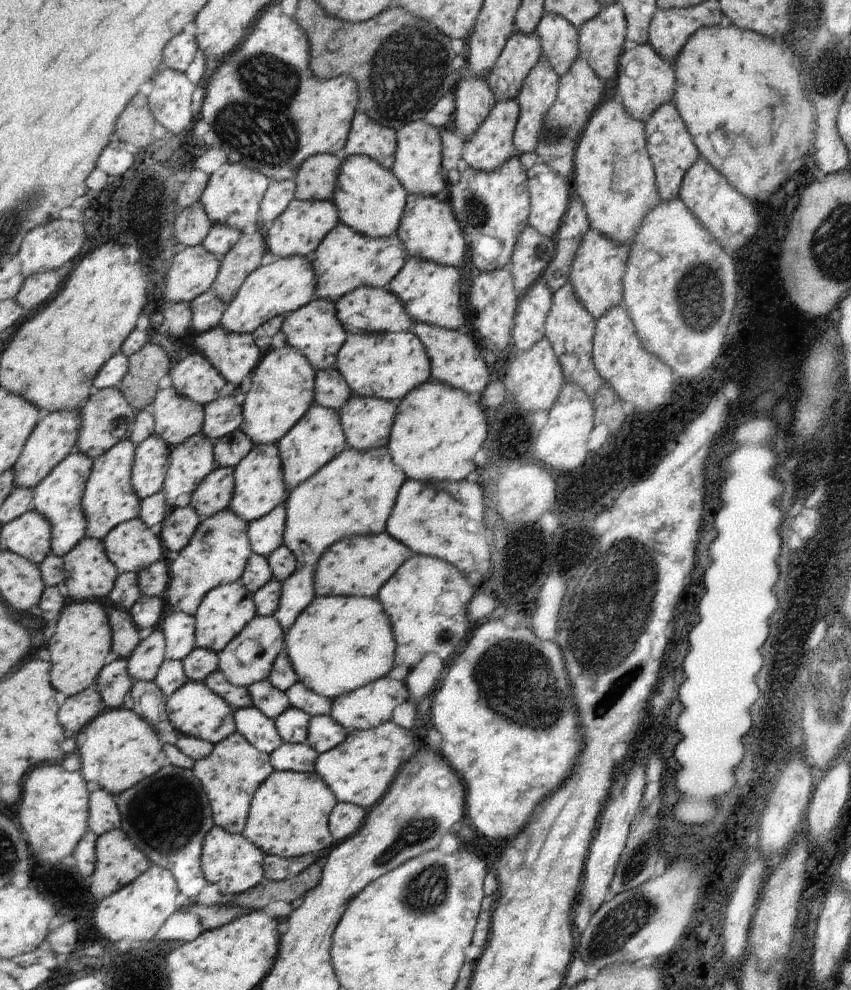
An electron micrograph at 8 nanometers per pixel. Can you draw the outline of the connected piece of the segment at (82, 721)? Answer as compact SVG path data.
M89 688L77 696L67 697L59 711L59 722L64 726L68 735L79 738L84 728L107 710L102 693L97 688Z

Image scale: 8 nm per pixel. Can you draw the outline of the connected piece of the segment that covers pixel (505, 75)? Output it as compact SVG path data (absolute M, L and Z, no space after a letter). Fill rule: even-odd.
M537 32L511 35L498 63L487 76L498 102L517 100L526 78L542 58L542 41Z

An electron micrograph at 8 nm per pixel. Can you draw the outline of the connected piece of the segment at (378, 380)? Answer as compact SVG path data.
M352 330L347 342L339 351L337 368L344 374L353 394L398 403L414 388L420 387L433 378L431 359L426 345L412 330L396 333Z

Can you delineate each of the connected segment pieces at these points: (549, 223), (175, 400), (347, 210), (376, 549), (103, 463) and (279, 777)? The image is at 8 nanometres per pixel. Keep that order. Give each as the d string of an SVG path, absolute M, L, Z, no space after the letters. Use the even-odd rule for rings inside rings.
M541 162L534 164L528 171L530 179L528 180L530 190L531 212L528 218L529 226L536 228L546 237L554 237L558 234L559 227L562 226L562 220L568 211L570 177L563 177L556 173L547 163Z
M174 386L159 390L154 403L146 409L155 415L156 435L162 437L170 446L177 447L193 435L204 432L206 408L189 397L183 396Z
M370 156L342 157L338 187L333 201L338 206L340 222L370 237L395 235L402 223L410 192L398 176Z
M391 533L377 536L350 536L332 544L319 559L314 583L319 596L364 596L377 598L397 568L415 554Z
M131 438L116 444L113 448L94 461L94 470L88 480L86 496L83 499L86 514L86 538L104 540L116 526L138 519L142 511L142 499L135 492L132 483L134 462L138 445Z
M275 771L258 788L243 831L267 855L297 858L306 854L327 854L336 844L330 829L330 816L338 797L317 773Z

